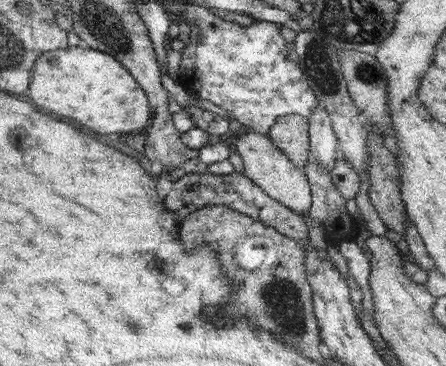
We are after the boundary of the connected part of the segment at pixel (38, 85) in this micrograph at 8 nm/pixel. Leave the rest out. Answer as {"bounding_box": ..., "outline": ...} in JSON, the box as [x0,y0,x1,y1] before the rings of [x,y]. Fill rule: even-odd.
{"bounding_box":[28,43,154,135],"outline":[[[82,43],[43,53],[35,61],[28,95],[44,111],[72,117],[102,135],[140,131],[148,127],[148,121],[154,116],[146,91],[132,73],[116,57]]]}

